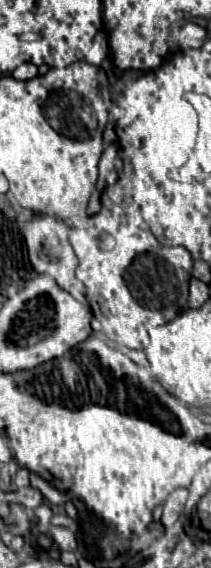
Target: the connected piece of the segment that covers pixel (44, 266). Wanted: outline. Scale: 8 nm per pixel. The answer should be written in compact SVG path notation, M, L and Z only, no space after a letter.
M35 216L25 226L25 242L27 242L29 260L31 260L33 268L37 272L53 276L61 288L65 288L67 292L71 292L79 302L87 304L85 288L83 288L83 284L73 274L75 266L77 266L77 258L75 258L69 242L67 242L67 230L65 230L65 226L57 224L55 216Z

